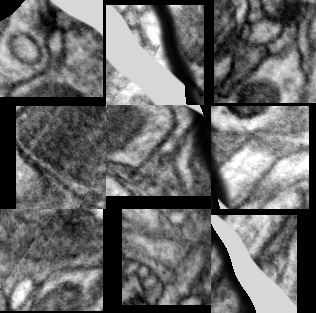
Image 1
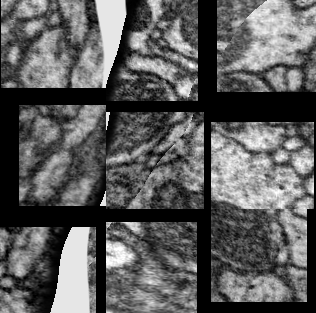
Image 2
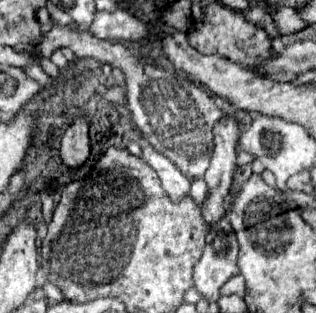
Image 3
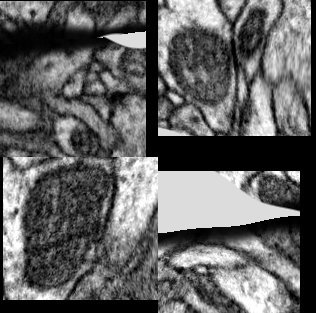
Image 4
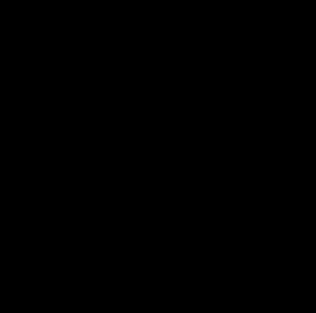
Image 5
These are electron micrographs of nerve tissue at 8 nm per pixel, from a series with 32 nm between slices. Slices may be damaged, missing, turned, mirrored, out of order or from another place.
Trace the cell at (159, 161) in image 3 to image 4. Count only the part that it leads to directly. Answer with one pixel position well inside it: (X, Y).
(289, 117)

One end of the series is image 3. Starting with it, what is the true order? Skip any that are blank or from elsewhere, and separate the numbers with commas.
3, 2, 1, 4

